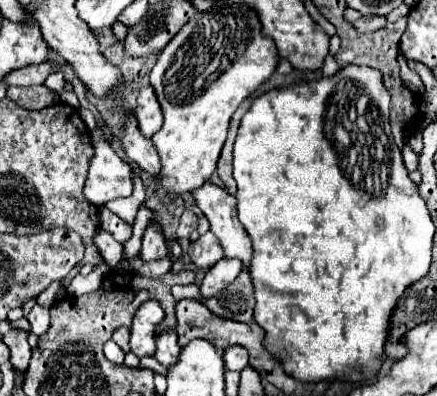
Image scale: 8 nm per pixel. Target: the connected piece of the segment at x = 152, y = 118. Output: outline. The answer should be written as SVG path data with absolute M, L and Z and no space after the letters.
M153 87L141 89L139 99L137 99L135 117L137 117L137 121L139 121L139 131L141 131L145 137L151 137L151 135L161 127L161 123L163 123L163 113L161 113L161 107L159 107L159 103L157 103L157 97L155 97Z

